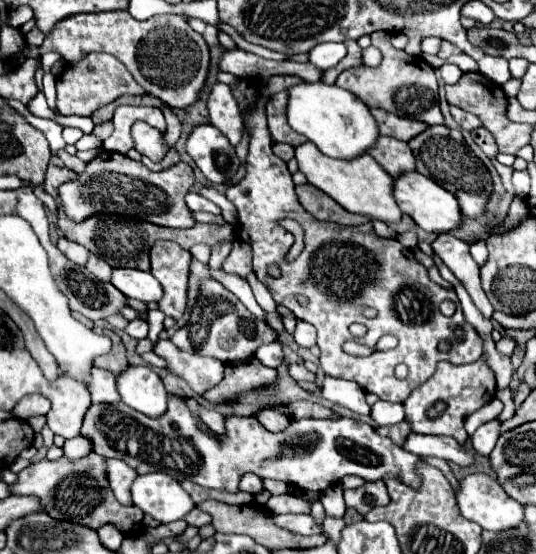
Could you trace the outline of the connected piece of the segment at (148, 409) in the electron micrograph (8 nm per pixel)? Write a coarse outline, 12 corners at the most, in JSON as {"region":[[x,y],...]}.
{"region":[[149,366],[117,378],[127,406],[149,418],[167,412],[169,392]]}

